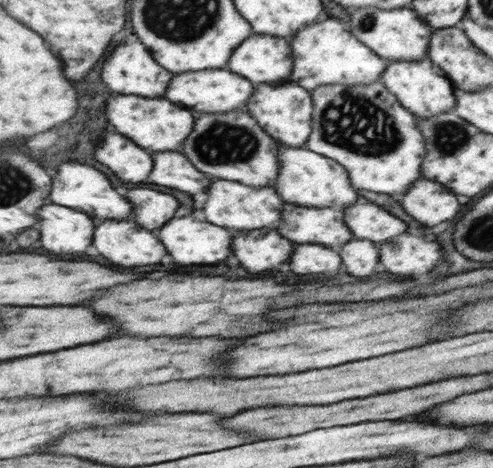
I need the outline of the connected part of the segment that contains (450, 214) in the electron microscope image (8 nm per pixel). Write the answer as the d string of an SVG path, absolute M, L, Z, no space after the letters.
M419 179L417 183L413 183L413 187L404 196L401 203L403 209L427 227L439 223L445 225L445 221L453 221L461 211L461 203L457 201L457 197L441 183L429 179Z

